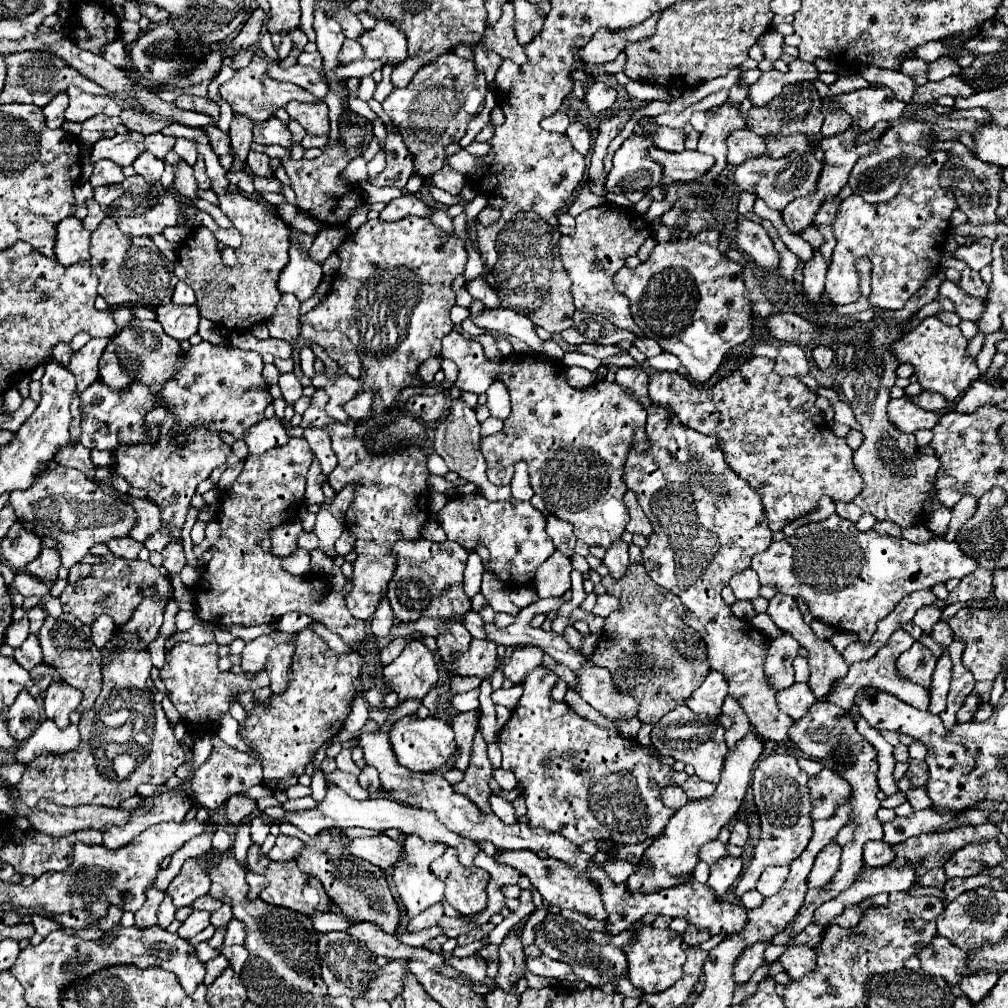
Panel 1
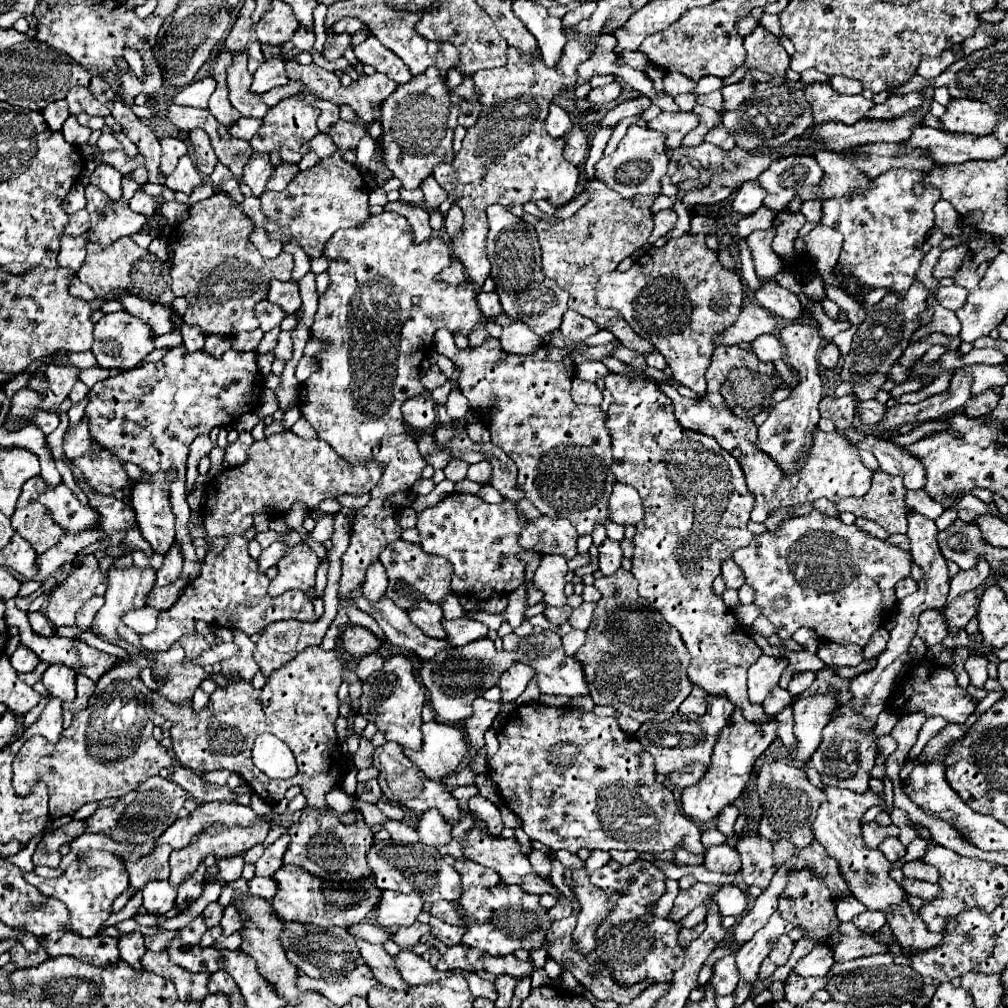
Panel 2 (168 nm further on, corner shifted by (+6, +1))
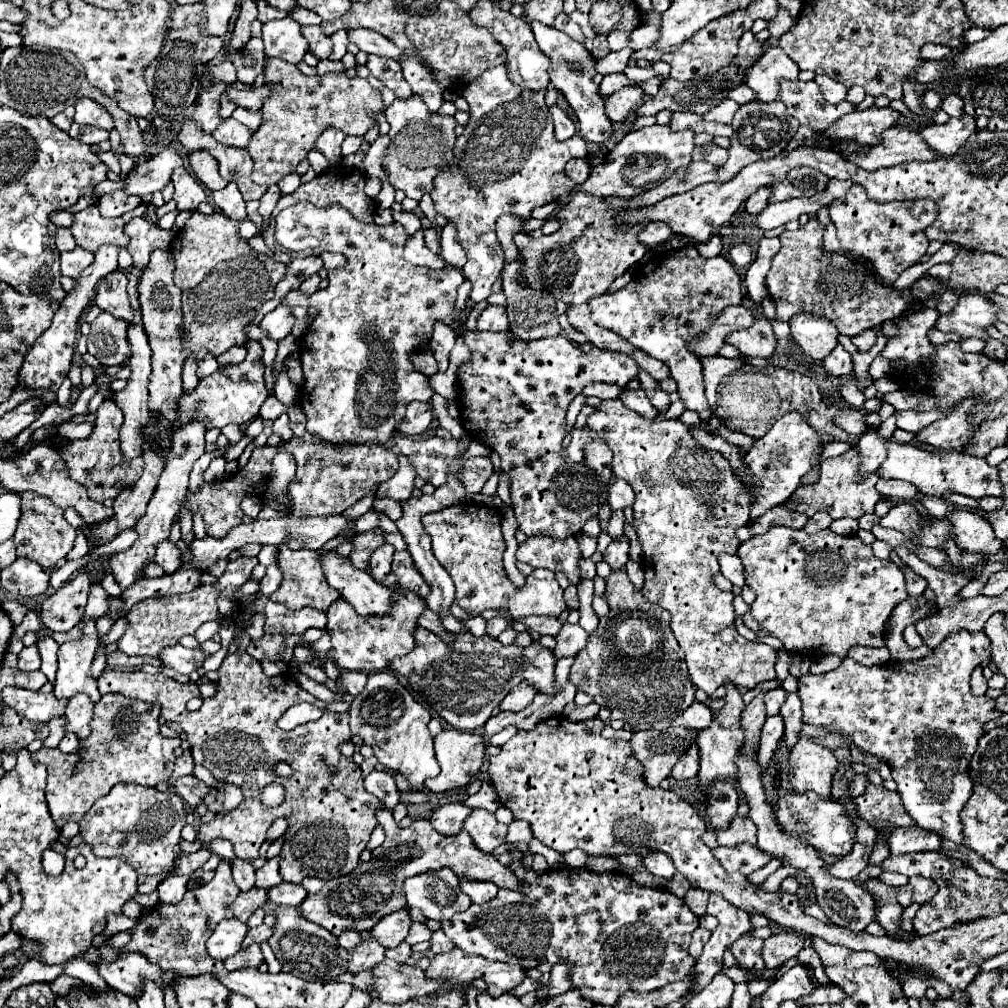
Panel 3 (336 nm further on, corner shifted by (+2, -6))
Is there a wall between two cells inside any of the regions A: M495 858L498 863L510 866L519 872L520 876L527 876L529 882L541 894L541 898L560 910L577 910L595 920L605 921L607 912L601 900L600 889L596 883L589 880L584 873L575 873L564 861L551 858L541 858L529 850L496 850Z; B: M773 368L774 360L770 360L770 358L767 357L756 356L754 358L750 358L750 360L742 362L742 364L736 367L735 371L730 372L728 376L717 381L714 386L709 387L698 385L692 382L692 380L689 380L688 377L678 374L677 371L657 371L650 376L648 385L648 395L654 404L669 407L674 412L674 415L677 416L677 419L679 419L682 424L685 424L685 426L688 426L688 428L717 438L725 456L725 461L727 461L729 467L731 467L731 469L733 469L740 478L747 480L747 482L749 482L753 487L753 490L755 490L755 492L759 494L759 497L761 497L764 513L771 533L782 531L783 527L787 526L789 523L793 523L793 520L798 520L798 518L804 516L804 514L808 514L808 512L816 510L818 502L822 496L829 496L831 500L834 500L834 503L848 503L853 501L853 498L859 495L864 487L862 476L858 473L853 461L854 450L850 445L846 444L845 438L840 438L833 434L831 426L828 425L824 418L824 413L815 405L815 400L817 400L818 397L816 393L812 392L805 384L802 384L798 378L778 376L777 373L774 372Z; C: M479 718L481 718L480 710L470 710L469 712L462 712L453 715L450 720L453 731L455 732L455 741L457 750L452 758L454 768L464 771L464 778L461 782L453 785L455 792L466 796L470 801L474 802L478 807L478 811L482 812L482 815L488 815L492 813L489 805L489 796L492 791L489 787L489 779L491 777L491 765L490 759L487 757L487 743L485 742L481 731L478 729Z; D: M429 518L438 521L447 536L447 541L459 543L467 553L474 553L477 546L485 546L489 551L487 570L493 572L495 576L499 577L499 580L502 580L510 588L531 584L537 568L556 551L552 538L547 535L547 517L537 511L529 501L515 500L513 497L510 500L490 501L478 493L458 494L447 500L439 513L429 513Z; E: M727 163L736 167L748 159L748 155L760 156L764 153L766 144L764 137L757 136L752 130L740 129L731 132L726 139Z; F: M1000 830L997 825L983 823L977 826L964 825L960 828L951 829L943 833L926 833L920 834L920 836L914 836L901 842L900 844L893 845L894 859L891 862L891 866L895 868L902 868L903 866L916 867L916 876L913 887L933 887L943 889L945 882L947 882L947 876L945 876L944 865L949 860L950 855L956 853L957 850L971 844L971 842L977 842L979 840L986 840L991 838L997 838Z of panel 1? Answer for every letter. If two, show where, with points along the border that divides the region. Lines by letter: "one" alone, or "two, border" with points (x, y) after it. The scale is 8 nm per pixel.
A: one
B: one
C: two, border (478, 729), (473, 737), (471, 758), (464, 771)
D: one
E: one
F: one

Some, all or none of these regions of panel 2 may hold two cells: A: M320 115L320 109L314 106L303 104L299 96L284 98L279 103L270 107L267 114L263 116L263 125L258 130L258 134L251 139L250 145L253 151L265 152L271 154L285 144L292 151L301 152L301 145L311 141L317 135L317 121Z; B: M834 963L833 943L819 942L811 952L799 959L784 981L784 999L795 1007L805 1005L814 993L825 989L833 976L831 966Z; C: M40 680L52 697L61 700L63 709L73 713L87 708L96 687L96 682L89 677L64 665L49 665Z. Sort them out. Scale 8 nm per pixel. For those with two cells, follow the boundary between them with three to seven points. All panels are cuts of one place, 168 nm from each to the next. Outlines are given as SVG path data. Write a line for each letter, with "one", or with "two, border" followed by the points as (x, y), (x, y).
A: one
B: two, border (794, 969), (802, 976), (819, 977), (826, 974), (830, 969)
C: two, border (78, 674), (73, 681), (75, 685), (74, 698), (69, 702), (63, 703)

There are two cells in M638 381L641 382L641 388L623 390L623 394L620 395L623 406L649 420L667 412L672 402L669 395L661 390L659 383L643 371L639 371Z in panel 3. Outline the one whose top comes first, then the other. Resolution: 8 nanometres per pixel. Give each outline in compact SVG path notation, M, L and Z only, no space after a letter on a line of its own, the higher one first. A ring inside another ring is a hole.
M639 371L638 381L641 382L641 388L645 390L648 401L651 401L656 414L667 412L672 402L669 400L669 395L661 390L659 383L655 382L655 379L650 374L646 374L643 371Z
M643 388L623 390L623 394L620 396L623 406L627 407L628 410L633 410L640 417L651 420L658 416L651 401L648 401L648 396Z

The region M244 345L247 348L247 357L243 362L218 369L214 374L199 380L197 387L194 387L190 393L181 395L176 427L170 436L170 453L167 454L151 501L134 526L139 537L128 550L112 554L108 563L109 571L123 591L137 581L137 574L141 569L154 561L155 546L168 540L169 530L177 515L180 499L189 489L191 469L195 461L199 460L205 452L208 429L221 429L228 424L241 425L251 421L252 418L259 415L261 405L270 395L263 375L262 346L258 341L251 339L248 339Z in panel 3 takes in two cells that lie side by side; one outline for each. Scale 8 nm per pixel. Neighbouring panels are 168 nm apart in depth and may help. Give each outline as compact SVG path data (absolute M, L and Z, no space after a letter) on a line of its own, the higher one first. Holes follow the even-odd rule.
M248 339L244 345L247 348L247 357L243 362L218 369L214 374L199 380L197 387L194 387L190 393L181 395L176 425L197 420L208 421L208 429L221 429L232 423L245 424L259 415L261 405L270 395L263 375L264 365L261 359L264 353L262 346L256 340Z
M190 420L182 425L176 425L170 436L169 449L163 471L157 483L157 487L146 511L137 519L134 529L139 537L137 541L125 551L112 554L108 566L117 584L126 590L137 581L137 574L150 562L154 561L155 546L160 542L168 540L170 536L174 517L179 509L180 499L187 493L190 485L190 472L196 460L201 458L205 452L206 433L208 432L208 421Z

